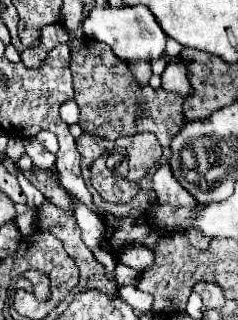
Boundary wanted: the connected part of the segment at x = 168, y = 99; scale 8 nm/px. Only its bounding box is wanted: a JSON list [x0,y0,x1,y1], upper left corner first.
[70,37,184,163]

